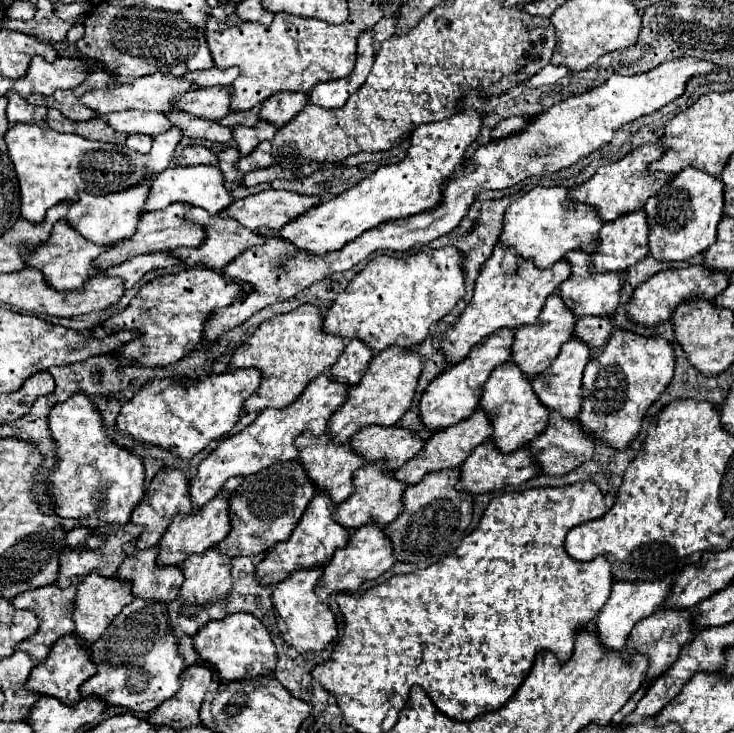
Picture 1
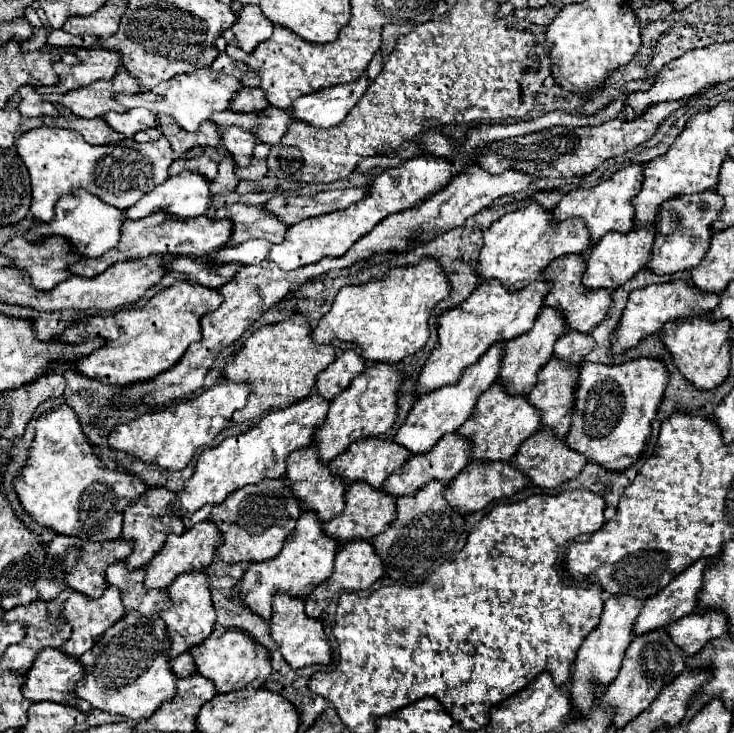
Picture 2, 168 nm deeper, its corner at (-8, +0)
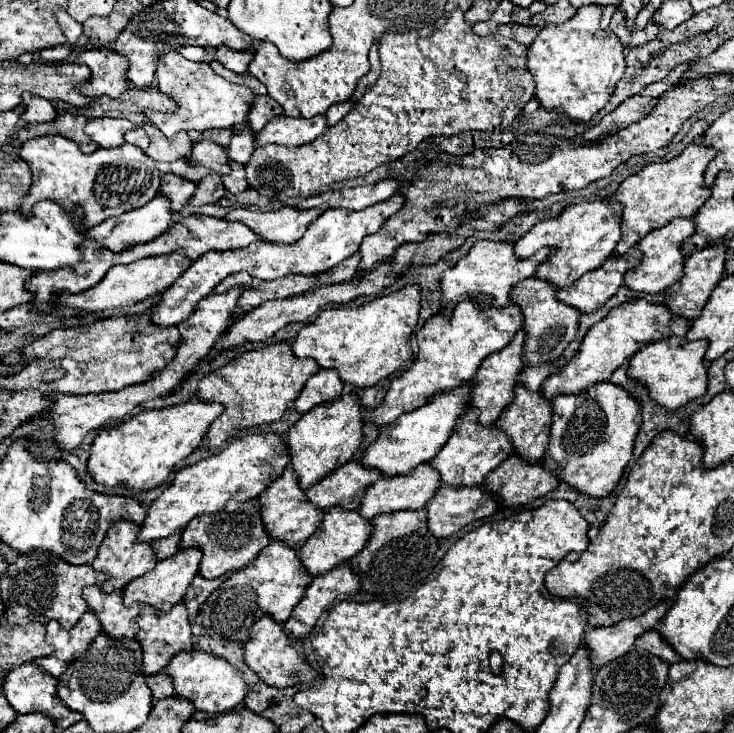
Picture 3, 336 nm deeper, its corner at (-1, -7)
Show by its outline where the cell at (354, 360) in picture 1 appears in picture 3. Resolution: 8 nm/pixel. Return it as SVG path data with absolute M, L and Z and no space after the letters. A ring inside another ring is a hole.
M321 369L305 383L301 395L293 401L293 407L297 413L307 413L315 405L335 401L341 395L341 391L343 391L343 381L339 379L337 371Z

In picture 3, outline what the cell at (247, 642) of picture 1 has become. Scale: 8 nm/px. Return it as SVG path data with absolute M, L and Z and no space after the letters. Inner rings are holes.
M181 651L177 653L169 665L163 669L165 675L171 677L175 695L191 701L197 711L205 713L227 713L243 703L247 695L247 685L241 677L241 673L231 667L225 659L219 659L215 655L203 653L203 651Z

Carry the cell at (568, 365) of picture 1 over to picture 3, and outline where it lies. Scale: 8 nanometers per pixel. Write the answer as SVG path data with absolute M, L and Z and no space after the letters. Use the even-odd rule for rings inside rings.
M517 385L515 387L515 399L511 401L511 405L507 405L501 411L499 419L495 421L495 427L505 431L505 435L509 437L509 441L513 445L515 455L519 455L523 461L537 463L543 457L543 451L547 449L547 443L549 443L551 415L553 415L551 403L539 391L533 393L533 391L527 391L525 387L521 387L521 385Z

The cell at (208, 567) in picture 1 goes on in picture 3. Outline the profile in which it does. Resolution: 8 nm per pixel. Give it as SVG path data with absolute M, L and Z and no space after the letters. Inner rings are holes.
M177 603L169 613L159 613L153 607L143 605L137 617L137 625L139 631L135 639L143 645L143 675L161 673L173 655L177 655L179 651L191 651L191 627L187 607L183 603Z

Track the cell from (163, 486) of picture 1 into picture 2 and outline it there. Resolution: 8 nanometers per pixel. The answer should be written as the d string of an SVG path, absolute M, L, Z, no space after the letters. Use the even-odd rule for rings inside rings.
M148 488L134 504L130 504L126 508L122 538L136 542L132 554L128 556L128 568L130 570L146 566L154 558L154 554L162 548L168 534L182 534L186 530L182 518L176 516L172 510L174 500L176 500L176 492L172 492L168 488Z

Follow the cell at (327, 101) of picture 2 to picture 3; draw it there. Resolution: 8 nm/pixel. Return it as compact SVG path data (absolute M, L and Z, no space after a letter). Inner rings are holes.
M317 115L311 119L295 119L295 117L275 117L271 123L263 127L263 131L255 133L255 147L263 147L269 143L283 147L299 147L311 143L327 129L325 117Z

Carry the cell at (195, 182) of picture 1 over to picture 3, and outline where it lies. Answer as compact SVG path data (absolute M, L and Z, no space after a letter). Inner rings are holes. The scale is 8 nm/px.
M157 195L151 199L151 203L137 211L127 211L127 215L99 223L97 227L89 229L87 237L113 253L121 253L133 245L157 239L163 231L169 229L171 219L173 213L169 201L163 195Z

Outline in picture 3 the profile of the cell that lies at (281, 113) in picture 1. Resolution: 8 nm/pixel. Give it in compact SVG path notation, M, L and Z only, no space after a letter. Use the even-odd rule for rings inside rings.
M235 125L233 127L233 135L231 135L231 143L227 147L227 155L229 159L245 165L251 157L251 153L255 151L255 145L253 145L253 131L245 125Z

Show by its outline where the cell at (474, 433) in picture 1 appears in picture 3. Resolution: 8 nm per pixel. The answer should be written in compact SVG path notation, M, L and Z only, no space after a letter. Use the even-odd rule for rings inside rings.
M423 463L419 467L415 467L411 473L407 475L399 475L399 477L381 477L379 481L375 481L375 485L371 485L361 499L359 505L359 513L367 519L373 519L375 515L383 515L383 513L395 513L395 511L403 511L403 509L423 509L431 497L435 495L437 487L441 485L439 481L439 473L435 473L435 469L431 469L429 463Z

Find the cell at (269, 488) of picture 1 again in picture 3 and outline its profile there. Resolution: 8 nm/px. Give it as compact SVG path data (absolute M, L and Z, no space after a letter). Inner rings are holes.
M253 499L247 503L231 501L223 511L215 515L201 515L191 519L189 527L181 533L179 549L191 549L191 547L201 549L203 559L199 565L199 575L205 579L217 579L229 571L233 573L247 567L259 555L259 551L269 543L271 539L263 529L259 503L257 499Z

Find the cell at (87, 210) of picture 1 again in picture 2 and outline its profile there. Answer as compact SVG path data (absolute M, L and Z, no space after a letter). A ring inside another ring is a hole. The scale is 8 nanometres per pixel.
M76 190L68 196L62 196L56 204L56 216L52 222L48 224L36 224L34 228L30 228L30 232L26 232L26 240L34 240L38 236L64 236L74 248L78 248L78 252L82 256L88 258L98 258L104 252L112 250L114 246L118 246L120 240L120 232L122 232L122 224L126 220L126 210L120 210L116 206L110 206L106 202L102 202L98 196L86 192L86 190Z

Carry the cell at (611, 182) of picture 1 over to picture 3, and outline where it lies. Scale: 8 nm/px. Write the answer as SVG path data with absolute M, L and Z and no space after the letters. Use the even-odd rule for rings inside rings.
M607 199L583 201L577 205L571 205L559 217L539 221L525 237L521 237L515 243L515 251L519 255L531 255L529 251L537 251L537 247L557 249L557 251L551 251L551 255L547 257L547 263L543 263L543 267L535 271L535 277L551 283L557 289L571 287L571 283L575 283L581 275L603 265L605 259L615 249L615 245L619 243L621 239L619 215L621 215L619 203L609 203Z

